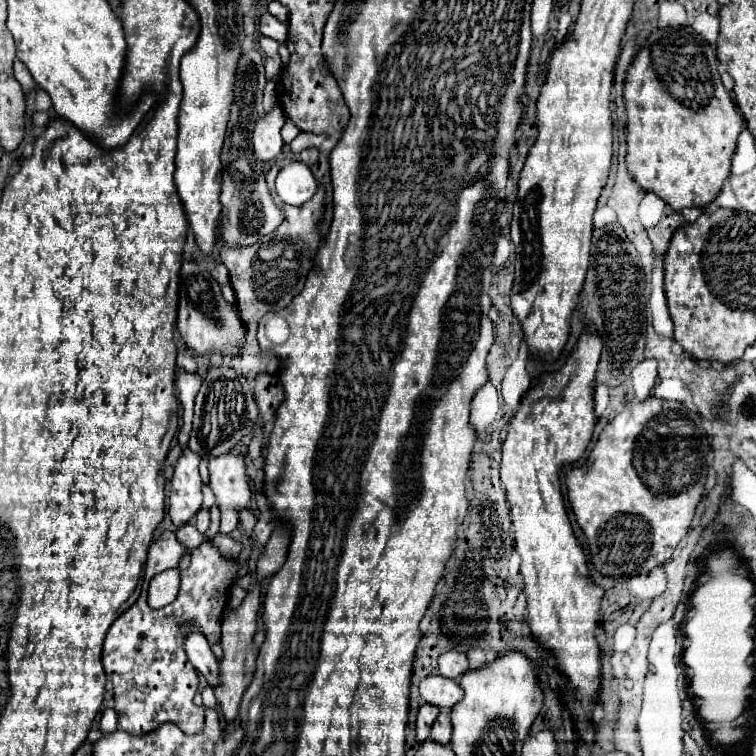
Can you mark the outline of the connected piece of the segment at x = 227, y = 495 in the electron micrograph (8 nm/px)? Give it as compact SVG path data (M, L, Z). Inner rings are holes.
M229 452L209 458L209 476L209 486L215 492L217 504L221 506L219 532L231 534L239 524L237 508L245 508L251 498L243 456Z

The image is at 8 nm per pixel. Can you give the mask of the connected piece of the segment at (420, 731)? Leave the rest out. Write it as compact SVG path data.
M423 704L419 708L419 712L417 712L417 728L415 728L417 730L417 742L419 744L423 744L429 738L429 730L431 730L437 714L439 714L439 708L437 706Z

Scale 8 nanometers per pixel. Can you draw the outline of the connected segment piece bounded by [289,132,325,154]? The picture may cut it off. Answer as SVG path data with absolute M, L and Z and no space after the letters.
M301 132L291 144L289 144L289 150L291 150L291 154L299 154L301 150L305 150L305 148L311 148L311 146L315 146L315 148L319 148L321 146L321 142L325 140L325 136L315 136L315 134L307 134L307 132Z

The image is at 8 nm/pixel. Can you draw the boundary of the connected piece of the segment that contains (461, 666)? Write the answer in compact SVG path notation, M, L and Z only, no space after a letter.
M451 650L447 654L441 654L441 658L439 658L439 674L441 676L455 680L455 678L463 676L467 670L469 670L469 662L463 652Z

